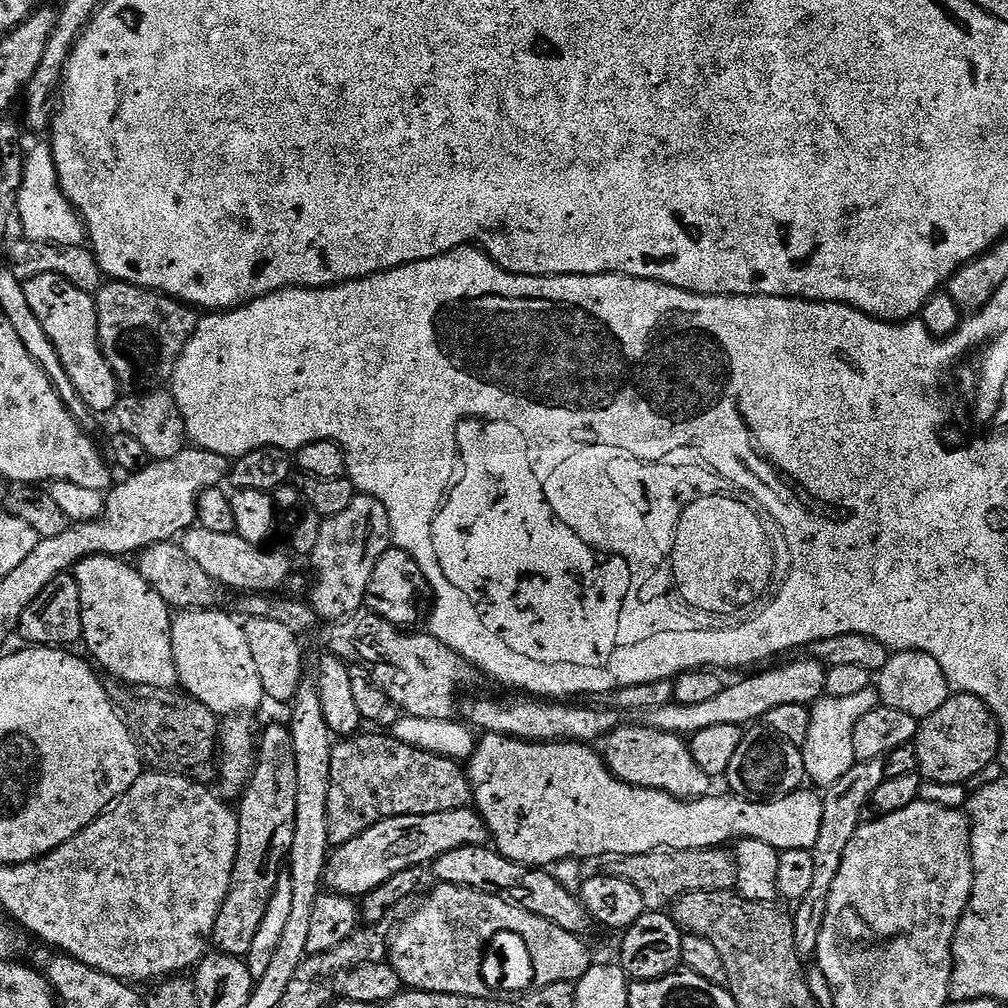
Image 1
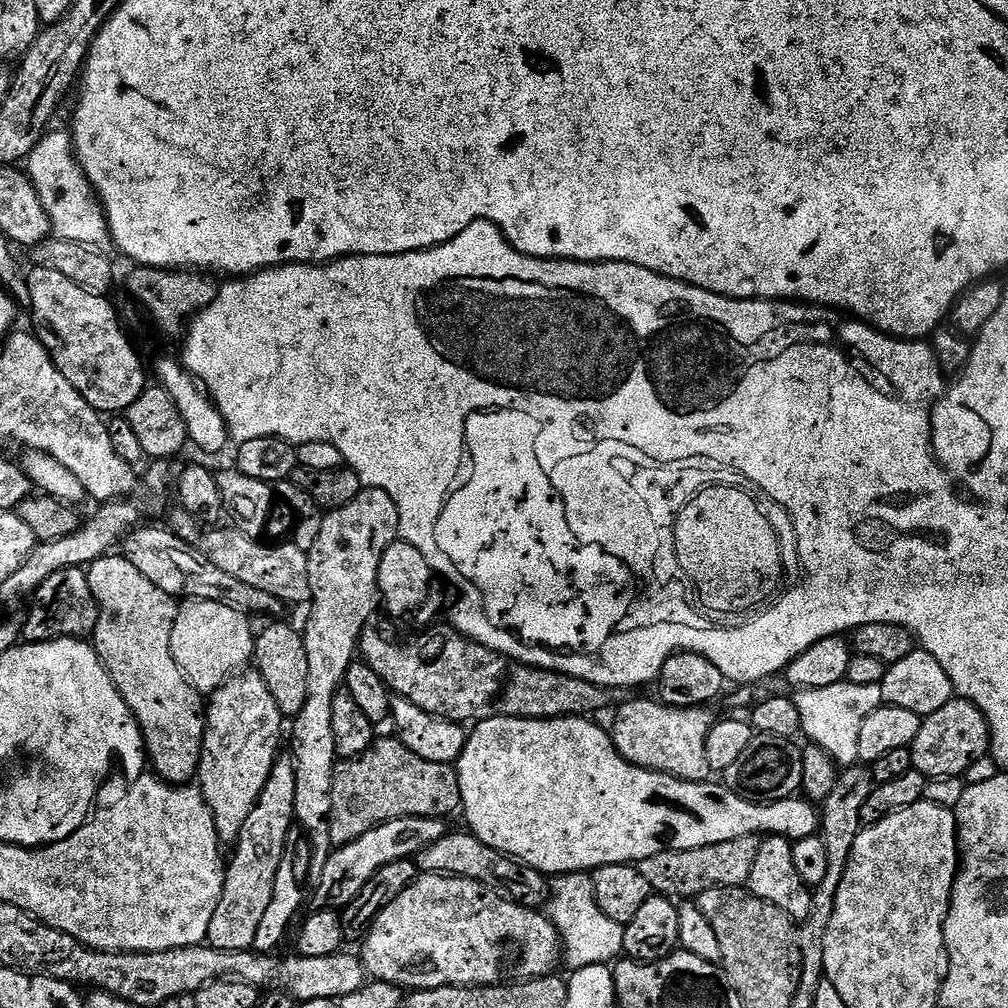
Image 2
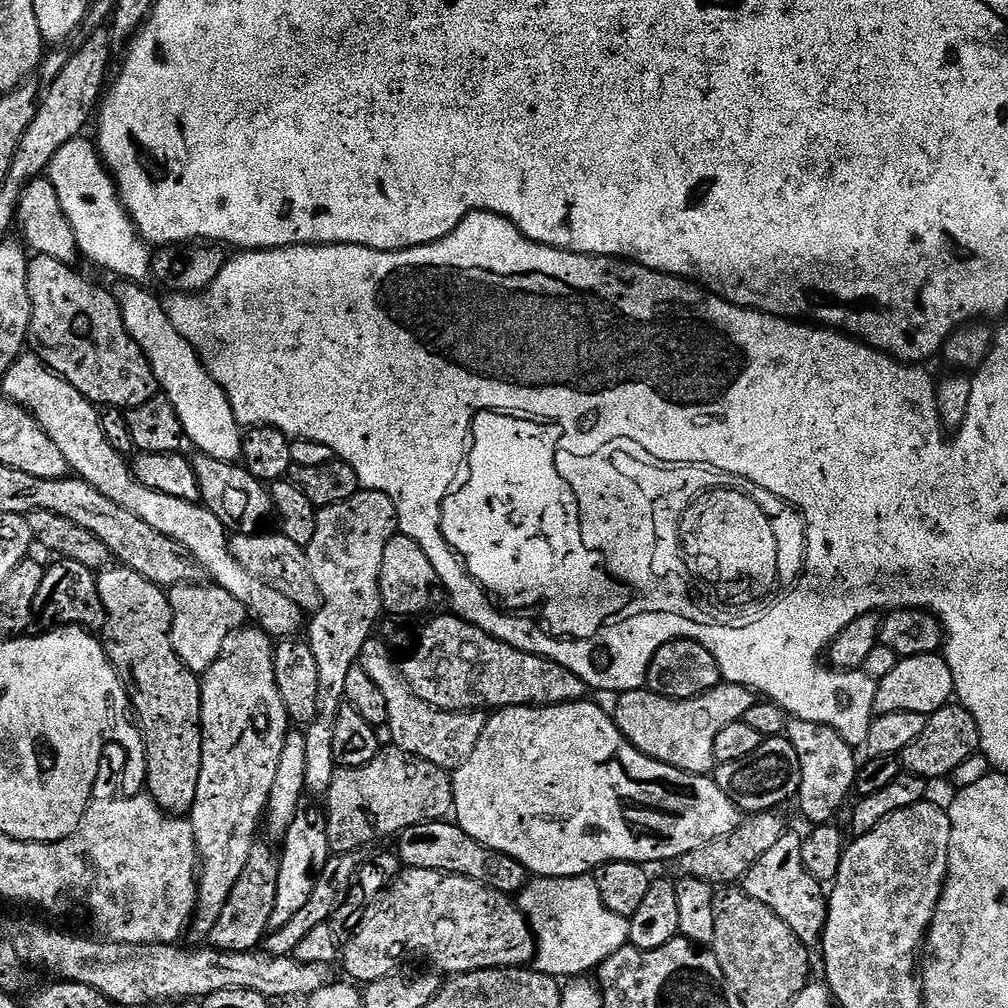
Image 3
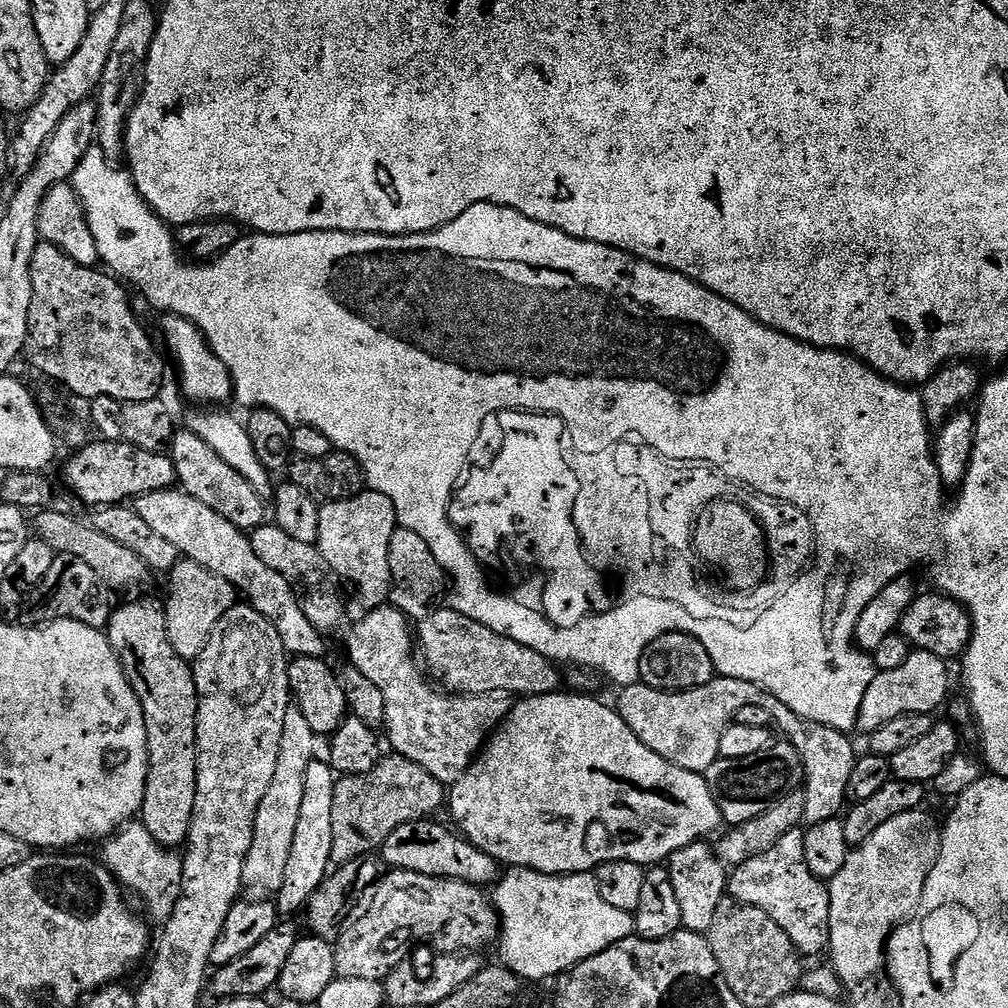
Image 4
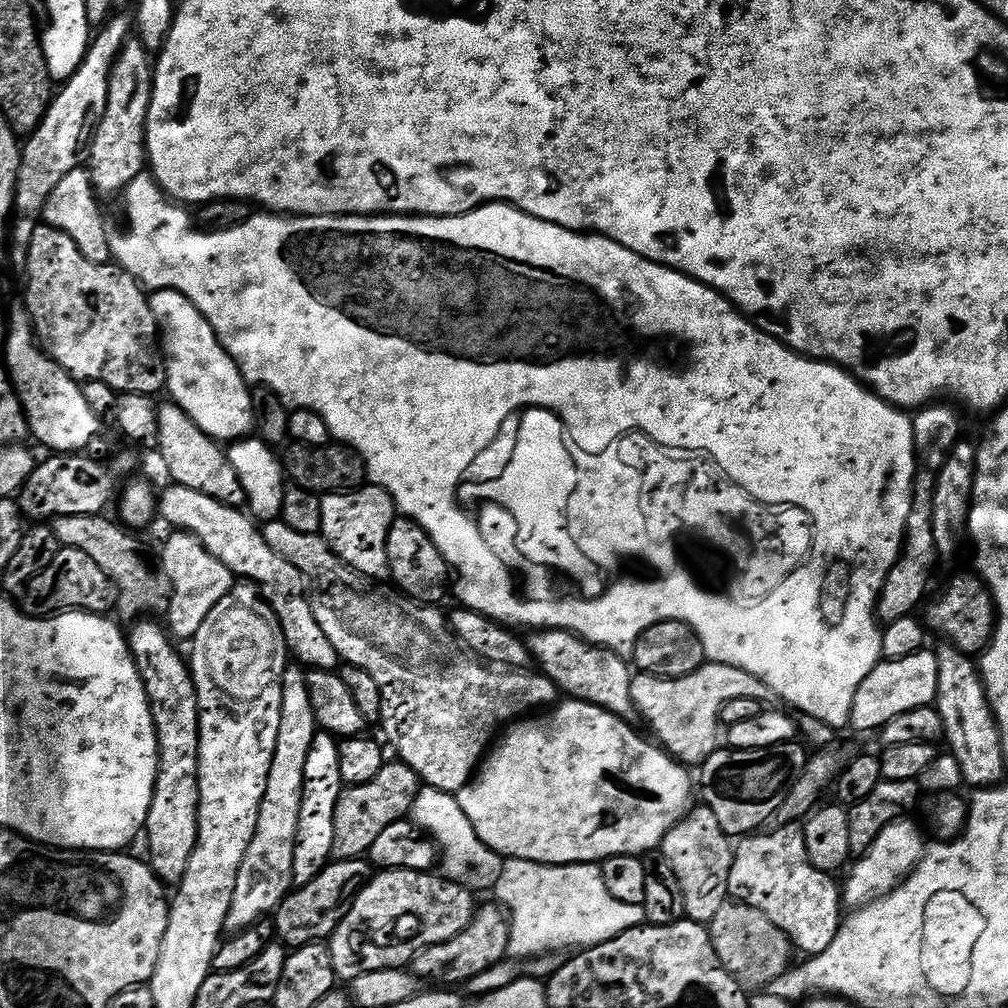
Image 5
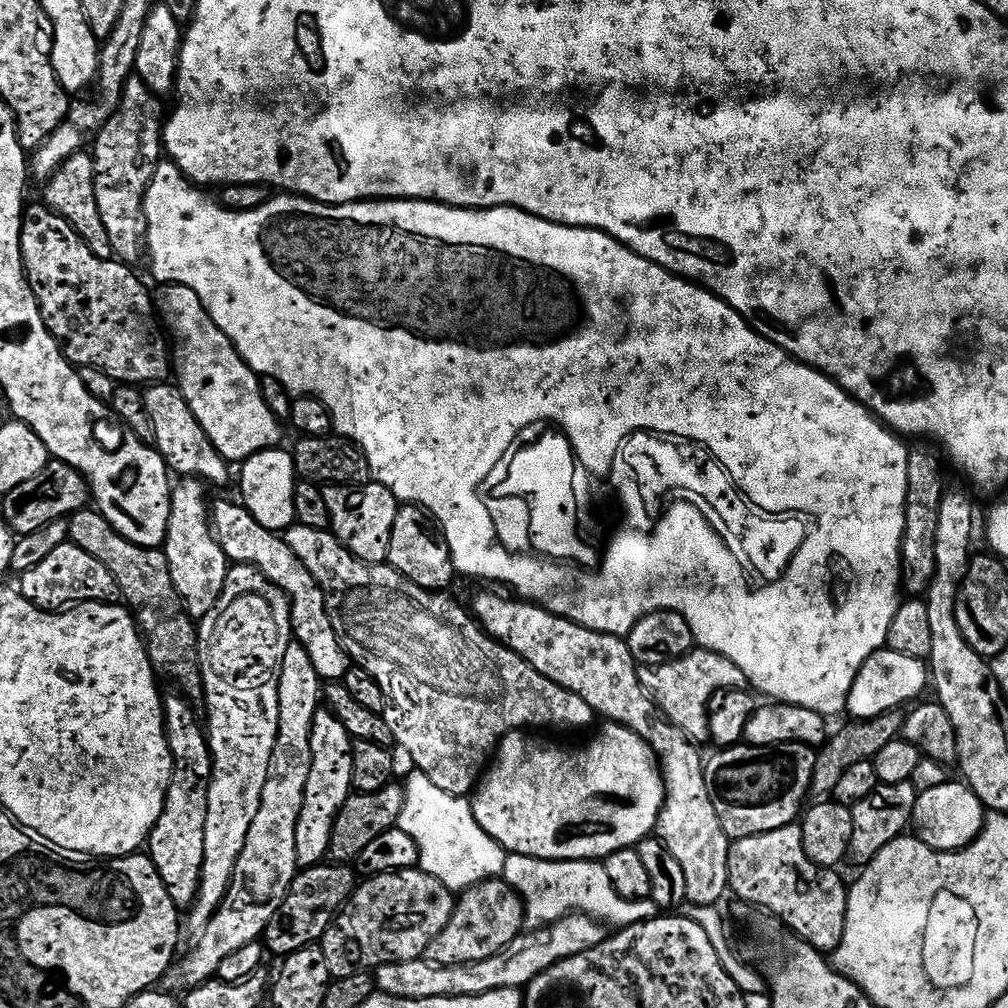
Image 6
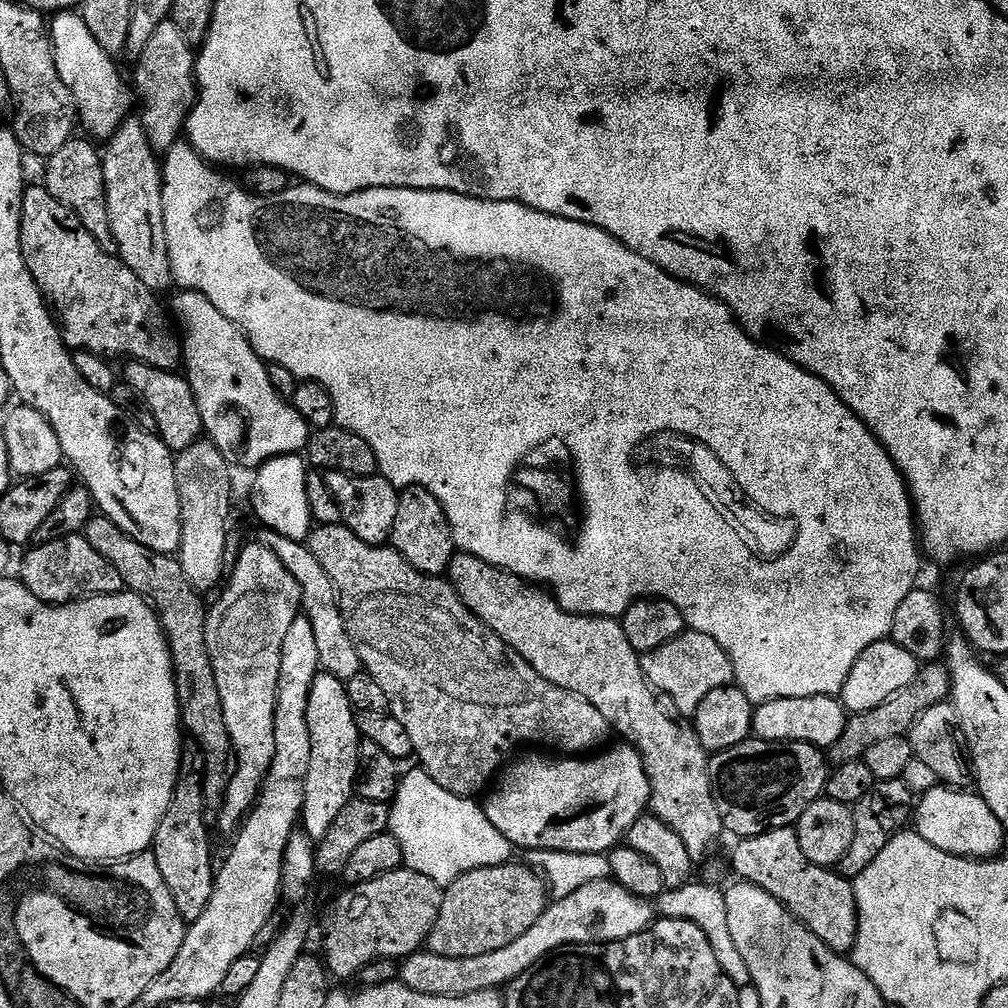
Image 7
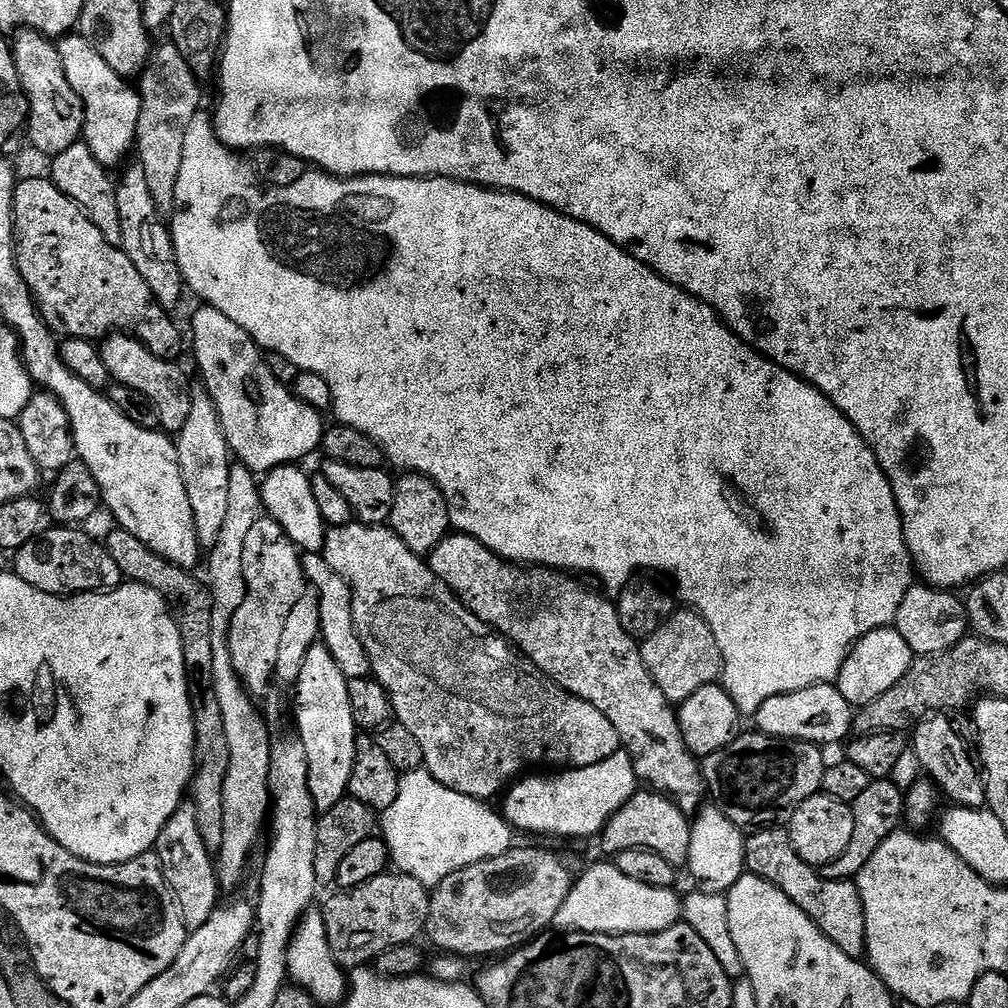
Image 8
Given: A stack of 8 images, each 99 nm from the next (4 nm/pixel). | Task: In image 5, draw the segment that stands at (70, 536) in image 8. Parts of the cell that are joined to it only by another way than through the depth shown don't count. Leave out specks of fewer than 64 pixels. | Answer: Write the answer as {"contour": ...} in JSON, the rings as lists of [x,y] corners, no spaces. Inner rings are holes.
{"contour":[[[61,547],[54,562],[50,562],[50,566],[46,566],[38,578],[28,583],[23,600],[23,611],[41,618],[73,610],[108,614],[111,613],[111,608],[117,607],[118,593],[116,583],[104,573],[98,562],[94,562],[94,558],[90,558],[90,554],[82,554],[82,550],[77,548]]]}

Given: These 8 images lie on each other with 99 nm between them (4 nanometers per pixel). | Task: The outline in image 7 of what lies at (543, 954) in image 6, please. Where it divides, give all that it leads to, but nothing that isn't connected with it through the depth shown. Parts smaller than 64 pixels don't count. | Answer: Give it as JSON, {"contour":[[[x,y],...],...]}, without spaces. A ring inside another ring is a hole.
{"contour":[[[611,878],[594,881],[576,889],[568,897],[553,899],[542,918],[538,918],[522,938],[514,938],[510,946],[502,946],[502,950],[490,950],[490,954],[478,954],[474,958],[442,958],[421,950],[403,957],[398,968],[398,980],[410,990],[430,994],[434,998],[462,998],[475,992],[500,990],[561,948],[570,948],[574,944],[613,944],[616,940],[642,934],[653,923],[654,908],[649,901],[639,900]]]}

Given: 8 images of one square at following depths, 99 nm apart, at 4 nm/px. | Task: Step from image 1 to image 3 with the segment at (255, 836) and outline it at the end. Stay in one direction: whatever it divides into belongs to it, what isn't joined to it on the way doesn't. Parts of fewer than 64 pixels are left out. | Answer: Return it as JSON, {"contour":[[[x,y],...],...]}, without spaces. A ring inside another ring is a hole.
{"contour":[[[264,842],[257,843],[246,862],[246,870],[242,870],[242,878],[230,890],[230,898],[226,898],[226,906],[222,906],[218,922],[214,922],[214,930],[210,930],[207,943],[211,947],[220,952],[250,952],[261,947],[270,931],[268,923],[274,910],[274,894],[278,894],[279,869],[277,853],[272,853]]]}

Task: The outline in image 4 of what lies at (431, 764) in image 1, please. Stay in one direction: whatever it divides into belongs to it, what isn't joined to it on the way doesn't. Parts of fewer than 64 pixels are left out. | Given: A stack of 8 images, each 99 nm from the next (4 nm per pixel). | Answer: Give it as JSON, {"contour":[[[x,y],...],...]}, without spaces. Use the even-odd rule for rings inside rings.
{"contour":[[[395,754],[385,755],[366,774],[340,776],[334,786],[334,846],[332,847],[332,863],[339,866],[357,860],[363,856],[379,853],[383,849],[386,838],[398,830],[398,826],[406,826],[406,822],[426,820],[435,817],[436,811],[446,804],[446,788],[418,762],[410,762],[410,758]]]}

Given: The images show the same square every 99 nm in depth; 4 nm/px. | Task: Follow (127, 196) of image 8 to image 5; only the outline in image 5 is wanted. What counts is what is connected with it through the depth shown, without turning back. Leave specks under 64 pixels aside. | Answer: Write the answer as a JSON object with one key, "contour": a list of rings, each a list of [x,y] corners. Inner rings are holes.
{"contour":[[[129,38],[120,51],[110,74],[110,98],[106,98],[106,114],[92,139],[92,151],[86,167],[92,174],[92,185],[101,197],[119,197],[145,171],[148,159],[148,111],[152,101],[154,56],[139,38]]]}

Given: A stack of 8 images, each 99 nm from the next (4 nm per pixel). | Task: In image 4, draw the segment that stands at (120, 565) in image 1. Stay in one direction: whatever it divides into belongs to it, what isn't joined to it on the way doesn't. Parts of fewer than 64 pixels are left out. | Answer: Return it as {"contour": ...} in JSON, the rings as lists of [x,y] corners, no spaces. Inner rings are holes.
{"contour":[[[163,599],[132,600],[121,608],[119,605],[108,619],[106,635],[110,646],[122,662],[134,694],[140,700],[146,722],[148,777],[144,807],[140,809],[139,819],[146,826],[146,830],[150,830],[154,842],[158,842],[164,848],[176,850],[187,845],[196,797],[196,722],[200,718],[200,698],[196,694],[192,664],[183,660],[178,650],[170,646],[166,604]]]}

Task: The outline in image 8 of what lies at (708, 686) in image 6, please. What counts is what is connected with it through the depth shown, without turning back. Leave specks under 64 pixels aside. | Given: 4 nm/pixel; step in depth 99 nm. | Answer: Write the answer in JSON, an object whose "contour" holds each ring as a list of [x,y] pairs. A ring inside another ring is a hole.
{"contour":[[[676,610],[666,623],[658,626],[640,644],[642,662],[650,670],[652,681],[673,705],[679,706],[702,686],[710,686],[721,679],[724,659],[720,656],[714,630],[694,610]]]}

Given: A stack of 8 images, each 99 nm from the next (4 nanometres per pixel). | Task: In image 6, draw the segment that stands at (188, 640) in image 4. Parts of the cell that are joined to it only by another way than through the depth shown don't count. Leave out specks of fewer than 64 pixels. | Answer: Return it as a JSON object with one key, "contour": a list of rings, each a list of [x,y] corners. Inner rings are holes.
{"contour":[[[195,478],[181,479],[173,487],[168,537],[162,545],[184,611],[197,622],[203,620],[205,614],[218,602],[226,586],[230,567],[228,555],[222,550],[210,523],[210,503],[204,491],[204,481]]]}

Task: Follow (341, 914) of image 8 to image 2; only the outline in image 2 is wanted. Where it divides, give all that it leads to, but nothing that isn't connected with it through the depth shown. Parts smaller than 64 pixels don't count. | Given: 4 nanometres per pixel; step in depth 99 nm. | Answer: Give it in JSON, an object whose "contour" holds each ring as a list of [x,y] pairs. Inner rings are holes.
{"contour":[[[420,874],[376,915],[376,921],[362,941],[362,959],[365,973],[373,981],[397,984],[402,990],[488,986],[501,979],[500,951],[507,940],[517,944],[524,955],[525,977],[551,976],[557,971],[556,963],[560,964],[562,960],[561,939],[555,925],[543,911],[523,908],[517,901],[494,894],[486,885],[468,880],[465,876]]]}

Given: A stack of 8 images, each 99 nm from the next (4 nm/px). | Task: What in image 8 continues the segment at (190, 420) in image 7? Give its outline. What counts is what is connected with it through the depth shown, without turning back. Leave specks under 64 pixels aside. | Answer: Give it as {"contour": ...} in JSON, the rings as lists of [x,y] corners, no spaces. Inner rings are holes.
{"contour":[[[127,334],[109,335],[99,345],[99,350],[102,362],[106,362],[109,377],[117,384],[138,390],[138,394],[151,400],[157,413],[162,417],[162,428],[165,433],[180,433],[182,426],[186,426],[186,418],[190,414],[193,393],[188,392],[188,376],[179,368],[179,363],[150,354],[150,350],[141,340]]]}

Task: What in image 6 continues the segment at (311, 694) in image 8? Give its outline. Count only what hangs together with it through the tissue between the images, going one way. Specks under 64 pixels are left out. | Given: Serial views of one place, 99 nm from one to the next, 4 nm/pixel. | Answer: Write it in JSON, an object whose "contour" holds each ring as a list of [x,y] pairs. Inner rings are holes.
{"contour":[[[330,710],[314,714],[310,750],[310,779],[306,781],[306,794],[302,802],[302,814],[298,818],[298,830],[294,834],[296,863],[301,869],[325,863],[336,816],[342,806],[353,795],[352,787],[352,746],[353,738],[342,726],[342,722]]]}

